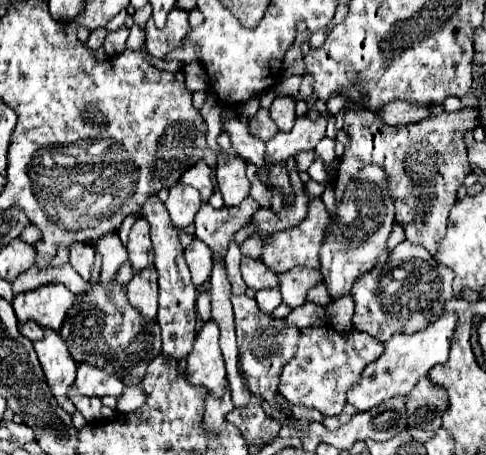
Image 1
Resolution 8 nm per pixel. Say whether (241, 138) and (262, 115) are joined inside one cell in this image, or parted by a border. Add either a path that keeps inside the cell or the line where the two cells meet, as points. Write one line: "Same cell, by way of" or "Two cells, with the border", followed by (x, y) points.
Two cells, with the border (247, 122), (248, 132), (251, 132), (252, 136), (255, 136), (256, 138), (263, 140), (265, 143)

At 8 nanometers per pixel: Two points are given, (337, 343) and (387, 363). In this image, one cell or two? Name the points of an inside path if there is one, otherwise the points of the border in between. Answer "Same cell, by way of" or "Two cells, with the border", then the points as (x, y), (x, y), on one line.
Two cells, with the border (347, 403), (348, 390), (360, 381), (364, 368), (367, 368), (368, 364), (374, 362), (383, 354), (383, 343)

